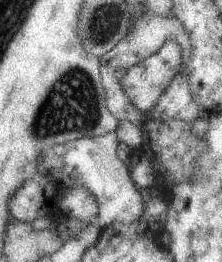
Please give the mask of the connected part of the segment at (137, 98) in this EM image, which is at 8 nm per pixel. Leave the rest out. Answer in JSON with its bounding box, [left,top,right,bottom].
[114,39,182,113]

